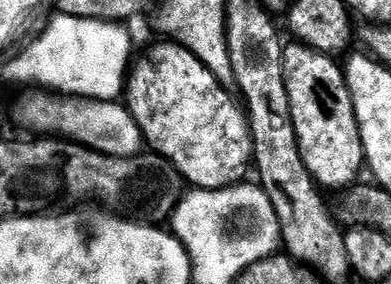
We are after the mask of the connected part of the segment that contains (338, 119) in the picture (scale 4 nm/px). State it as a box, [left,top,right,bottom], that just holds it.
[297,53,367,188]

